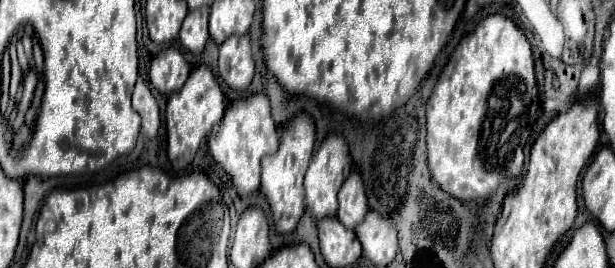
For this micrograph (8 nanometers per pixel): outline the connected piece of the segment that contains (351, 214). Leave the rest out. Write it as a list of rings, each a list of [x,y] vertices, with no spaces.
[[[353,171],[343,189],[339,191],[339,211],[337,211],[337,219],[347,227],[347,229],[355,229],[365,213],[369,211],[367,207],[367,197],[365,197],[365,189],[363,189],[363,181],[359,177],[357,171]]]

